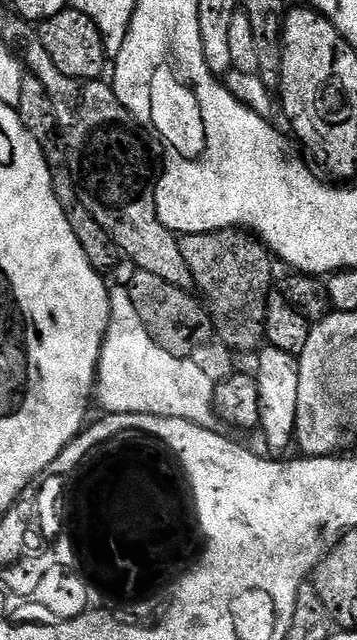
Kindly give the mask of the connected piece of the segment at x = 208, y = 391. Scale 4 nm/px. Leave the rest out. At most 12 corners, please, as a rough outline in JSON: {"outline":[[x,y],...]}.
{"outline":[[110,293],[98,359],[103,413],[219,431],[215,381],[144,330]]}

